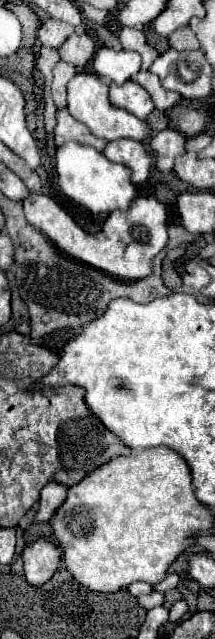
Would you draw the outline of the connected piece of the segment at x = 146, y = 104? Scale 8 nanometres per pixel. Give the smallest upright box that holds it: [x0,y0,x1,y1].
[109,80,153,120]

